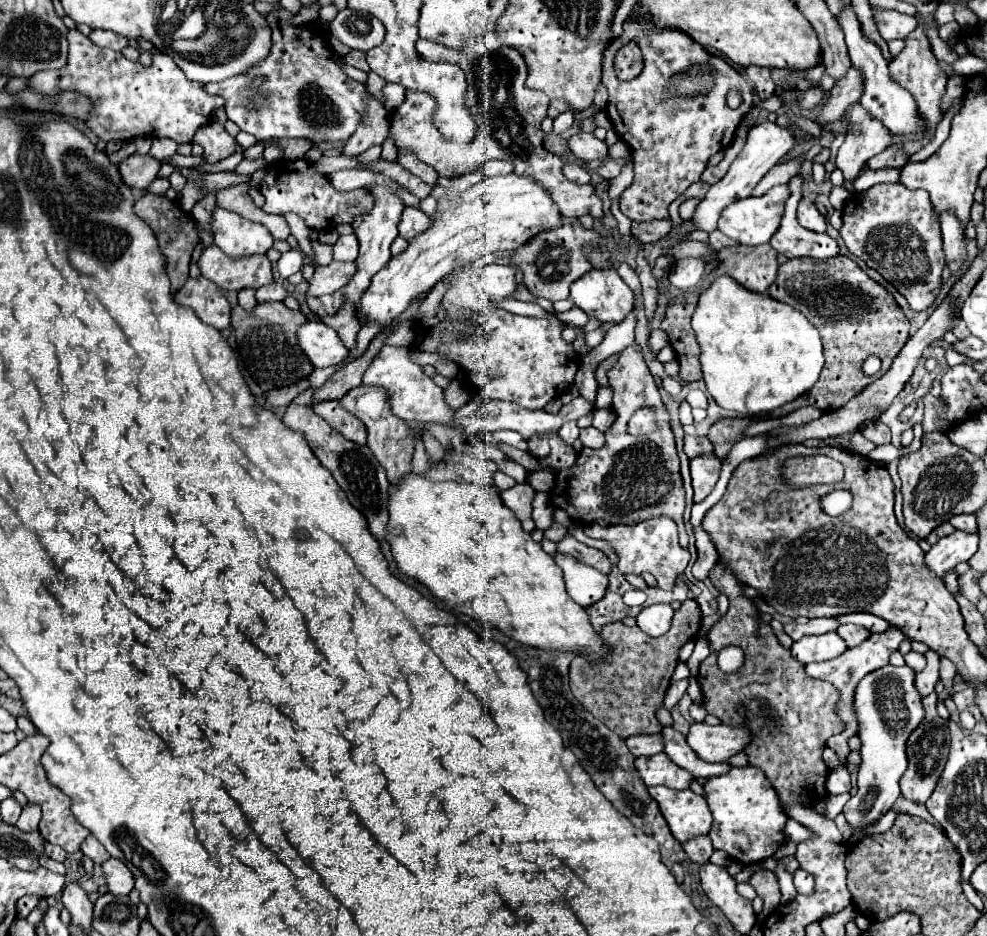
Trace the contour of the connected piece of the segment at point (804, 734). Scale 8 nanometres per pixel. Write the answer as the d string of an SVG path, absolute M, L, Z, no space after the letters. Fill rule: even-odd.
M720 560L710 570L708 578L718 592L728 596L730 608L728 614L708 632L712 652L700 664L698 674L698 684L704 694L704 706L708 714L718 716L722 724L750 726L754 742L744 752L750 760L750 766L756 766L766 774L782 802L790 804L794 800L804 806L812 806L816 804L816 800L826 796L828 768L822 760L826 740L846 728L836 712L840 692L828 682L810 678L804 672L804 666L792 658L790 650L782 648L770 624L760 622L760 612L756 604L744 596L742 584ZM726 646L738 646L744 650L744 664L732 674L722 672L716 662L718 652ZM738 706L746 706L746 712L738 714ZM766 738L770 742L774 740L774 744L780 744L780 740L784 740L784 746L770 748L770 744L766 744Z

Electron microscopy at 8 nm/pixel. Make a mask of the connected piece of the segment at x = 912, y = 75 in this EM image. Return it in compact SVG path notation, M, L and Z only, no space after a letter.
M916 14L916 18L918 18L918 30L914 30L914 34L910 34L908 38L906 38L906 46L904 46L904 50L894 58L894 62L890 64L890 74L894 76L894 80L900 84L900 86L904 86L910 94L914 94L914 98L916 98L916 102L918 102L918 108L920 108L920 114L922 114L922 118L926 118L926 124L930 126L930 134L926 134L926 138L922 140L922 142L904 142L904 146L906 146L906 152L912 156L914 152L918 152L922 146L926 146L932 138L934 138L934 132L936 132L936 126L938 126L938 122L940 122L940 118L942 118L942 112L940 112L940 100L942 100L942 96L944 96L944 92L946 92L946 74L940 70L940 66L938 66L938 60L934 58L934 54L932 54L932 50L930 50L930 42L928 42L928 38L926 38L926 34L924 34L924 20Z

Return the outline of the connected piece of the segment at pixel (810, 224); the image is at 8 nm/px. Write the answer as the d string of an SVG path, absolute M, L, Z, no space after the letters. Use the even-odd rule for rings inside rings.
M800 200L800 204L798 204L798 222L806 230L826 232L826 218L818 212L818 208L810 200Z

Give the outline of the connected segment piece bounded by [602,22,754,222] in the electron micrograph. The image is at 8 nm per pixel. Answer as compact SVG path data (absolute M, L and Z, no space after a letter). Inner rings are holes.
M624 22L624 34L616 38L604 52L602 62L602 84L608 88L608 106L606 114L618 132L620 140L624 140L632 150L634 160L634 180L632 184L620 194L620 210L630 220L648 222L648 220L666 220L668 218L668 206L686 192L686 188L700 180L700 174L706 168L706 162L712 154L728 148L734 140L736 128L740 126L742 118L750 112L754 106L754 88L748 84L726 60L712 56L710 52L702 50L696 42L690 42L684 34L678 34L678 30L658 30L658 34L642 34L638 26L630 26L630 22ZM636 42L644 54L644 70L638 78L630 82L620 82L614 74L614 56L616 52L628 44ZM732 86L740 86L742 90L742 104L736 110L730 110L726 106L726 92ZM686 90L694 90L692 96L686 94Z

